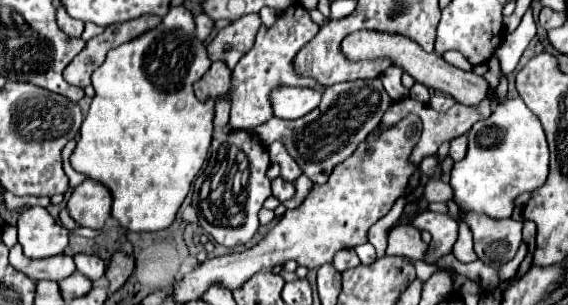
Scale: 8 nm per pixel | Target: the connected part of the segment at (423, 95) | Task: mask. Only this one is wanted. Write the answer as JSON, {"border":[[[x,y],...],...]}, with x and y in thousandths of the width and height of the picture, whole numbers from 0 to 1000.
{"border":[[[731,272],[731,279],[724,285],[724,298],[720,298],[720,318],[724,318],[724,325],[734,325],[734,331],[745,331],[745,338],[754,338],[757,325],[757,302],[748,279]]]}

